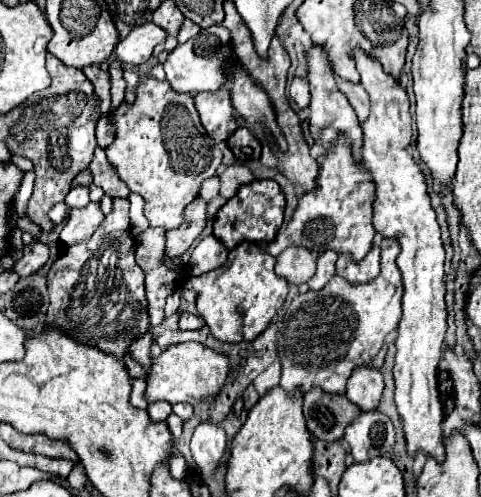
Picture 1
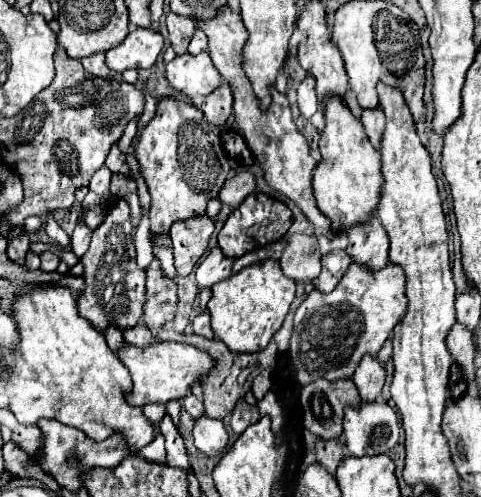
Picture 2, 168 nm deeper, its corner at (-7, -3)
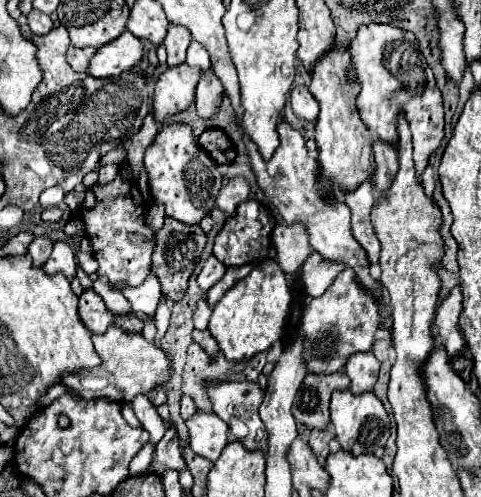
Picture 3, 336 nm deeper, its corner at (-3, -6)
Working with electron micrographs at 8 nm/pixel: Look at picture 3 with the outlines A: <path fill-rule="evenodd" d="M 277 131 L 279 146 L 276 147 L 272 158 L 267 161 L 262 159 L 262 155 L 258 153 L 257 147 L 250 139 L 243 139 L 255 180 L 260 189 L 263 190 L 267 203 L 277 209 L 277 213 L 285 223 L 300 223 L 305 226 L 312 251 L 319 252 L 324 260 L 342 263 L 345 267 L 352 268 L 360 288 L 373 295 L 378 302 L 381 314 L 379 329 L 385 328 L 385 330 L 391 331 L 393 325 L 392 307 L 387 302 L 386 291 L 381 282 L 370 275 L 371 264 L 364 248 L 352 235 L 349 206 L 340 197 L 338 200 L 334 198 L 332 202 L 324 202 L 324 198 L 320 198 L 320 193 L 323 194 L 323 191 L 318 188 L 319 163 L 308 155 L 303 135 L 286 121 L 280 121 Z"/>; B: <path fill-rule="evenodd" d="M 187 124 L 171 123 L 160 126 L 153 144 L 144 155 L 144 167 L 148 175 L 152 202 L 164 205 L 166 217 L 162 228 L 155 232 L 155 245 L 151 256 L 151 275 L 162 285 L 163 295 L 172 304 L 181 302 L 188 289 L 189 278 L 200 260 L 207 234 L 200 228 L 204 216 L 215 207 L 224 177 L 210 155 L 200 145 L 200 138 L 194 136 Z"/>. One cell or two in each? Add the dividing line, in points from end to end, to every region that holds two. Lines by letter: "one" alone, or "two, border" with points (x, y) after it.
A: one
B: two, border (166, 216), (178, 219), (183, 223), (198, 225)

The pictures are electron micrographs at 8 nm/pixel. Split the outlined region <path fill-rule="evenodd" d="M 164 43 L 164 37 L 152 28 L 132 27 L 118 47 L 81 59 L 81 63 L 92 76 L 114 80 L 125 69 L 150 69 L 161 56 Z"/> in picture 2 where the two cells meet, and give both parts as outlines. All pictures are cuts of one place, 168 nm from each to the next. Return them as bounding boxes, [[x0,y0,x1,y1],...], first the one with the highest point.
[[105,27,164,75],[81,52,119,80]]

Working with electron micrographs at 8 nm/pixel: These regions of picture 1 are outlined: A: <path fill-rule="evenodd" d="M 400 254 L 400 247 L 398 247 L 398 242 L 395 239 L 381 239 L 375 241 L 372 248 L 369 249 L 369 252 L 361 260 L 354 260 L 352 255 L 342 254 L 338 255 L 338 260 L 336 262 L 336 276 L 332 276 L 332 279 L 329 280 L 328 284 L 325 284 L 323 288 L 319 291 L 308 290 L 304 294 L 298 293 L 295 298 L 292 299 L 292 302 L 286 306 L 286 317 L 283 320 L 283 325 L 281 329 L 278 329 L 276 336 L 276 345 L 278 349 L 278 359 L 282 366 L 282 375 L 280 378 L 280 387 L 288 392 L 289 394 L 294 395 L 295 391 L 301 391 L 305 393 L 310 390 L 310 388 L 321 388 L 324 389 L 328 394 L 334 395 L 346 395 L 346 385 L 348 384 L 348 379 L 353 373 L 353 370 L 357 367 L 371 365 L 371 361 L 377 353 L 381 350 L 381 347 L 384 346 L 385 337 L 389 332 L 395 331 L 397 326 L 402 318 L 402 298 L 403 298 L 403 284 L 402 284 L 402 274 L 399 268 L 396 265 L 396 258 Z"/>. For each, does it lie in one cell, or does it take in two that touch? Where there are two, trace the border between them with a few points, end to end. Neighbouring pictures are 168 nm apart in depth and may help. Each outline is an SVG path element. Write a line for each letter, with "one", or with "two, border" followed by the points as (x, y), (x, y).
A: two, border (379, 241), (379, 271), (375, 277), (362, 283), (354, 283), (340, 274), (336, 275)

